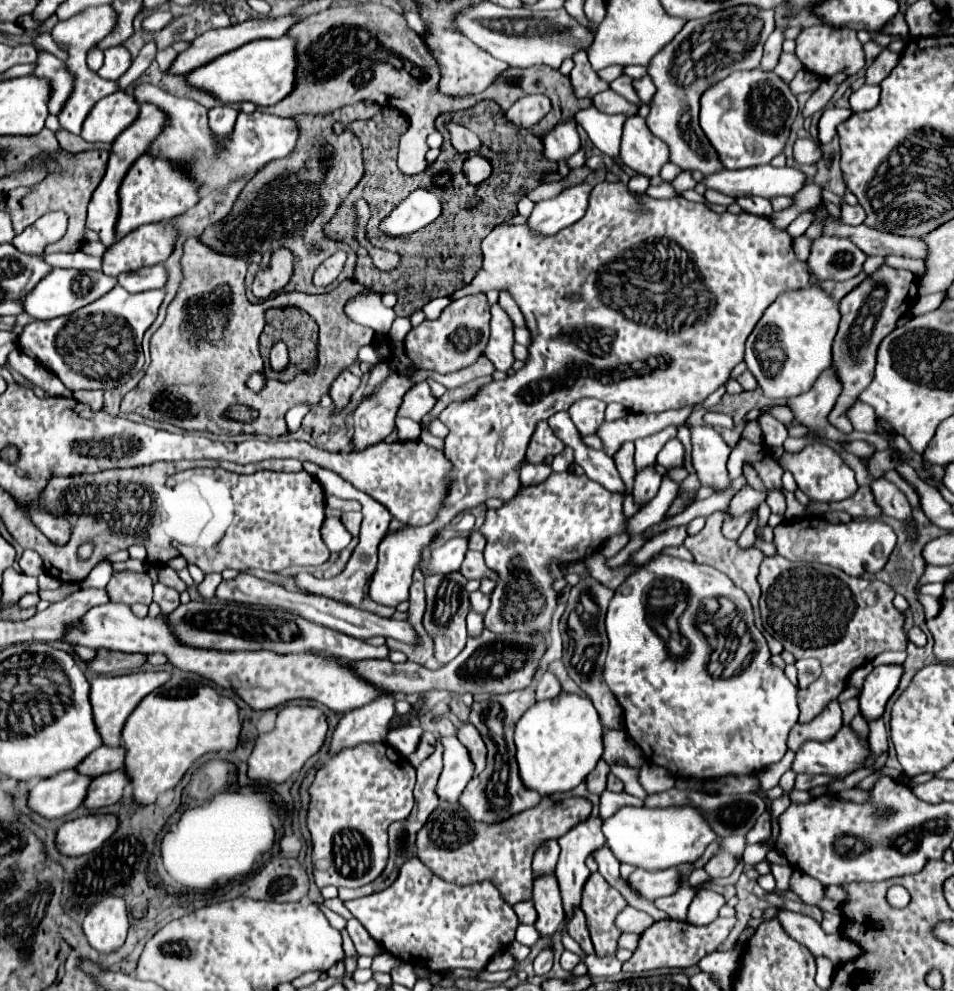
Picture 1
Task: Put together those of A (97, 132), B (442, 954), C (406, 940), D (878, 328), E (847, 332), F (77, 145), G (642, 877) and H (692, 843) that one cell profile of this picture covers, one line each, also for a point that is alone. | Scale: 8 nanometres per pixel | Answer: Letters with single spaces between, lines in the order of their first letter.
A
B C
D E
F
G
H

